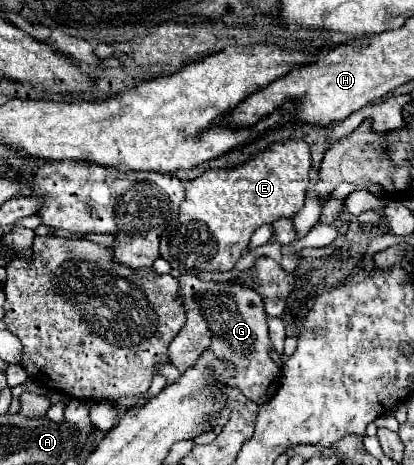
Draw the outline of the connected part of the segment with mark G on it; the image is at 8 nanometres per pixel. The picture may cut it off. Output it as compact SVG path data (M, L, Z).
M185 274L179 278L179 302L185 306L187 320L169 346L171 364L183 372L209 348L221 360L235 364L235 376L227 386L239 388L255 404L269 402L281 380L281 370L269 356L271 338L261 296L239 280L205 282Z

